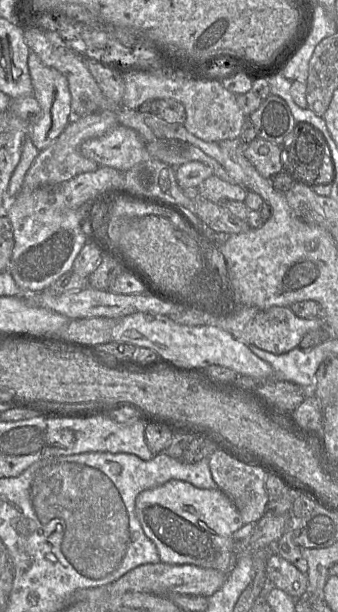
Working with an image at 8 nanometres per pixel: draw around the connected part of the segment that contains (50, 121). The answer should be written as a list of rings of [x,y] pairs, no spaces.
[[[32,51],[28,56],[28,69],[32,80],[33,96],[41,107],[40,118],[30,125],[29,136],[35,147],[41,151],[52,144],[73,119],[71,95],[66,77],[58,70],[45,65]]]

